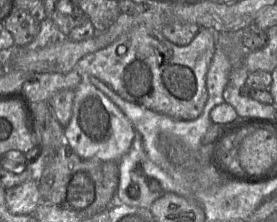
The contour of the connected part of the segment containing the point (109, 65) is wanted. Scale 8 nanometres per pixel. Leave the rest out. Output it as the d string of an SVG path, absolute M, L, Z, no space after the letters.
M139 25L122 34L109 46L82 57L76 66L81 75L93 75L107 84L123 99L175 120L195 120L203 112L208 99L206 76L215 52L215 32L200 28L186 46L177 46L165 38L159 29Z

